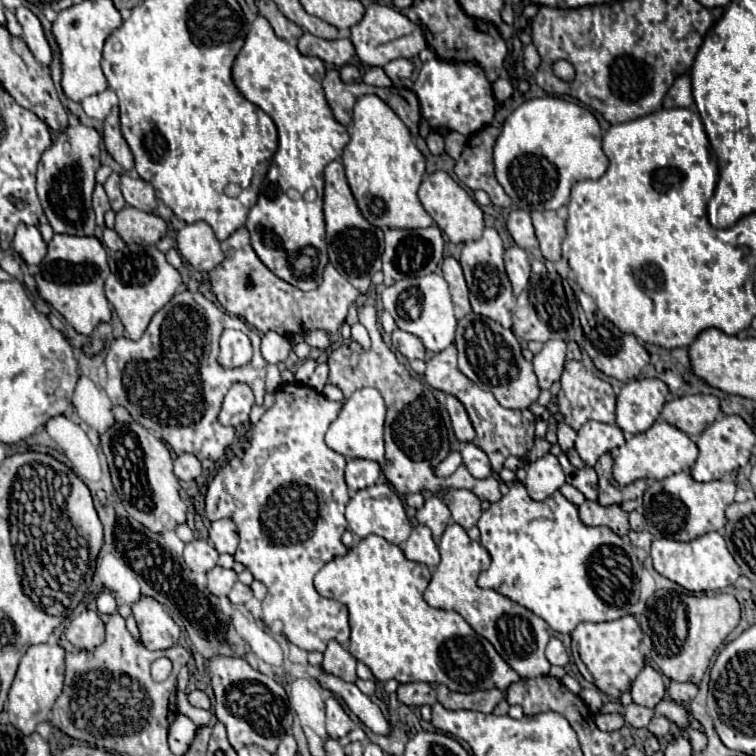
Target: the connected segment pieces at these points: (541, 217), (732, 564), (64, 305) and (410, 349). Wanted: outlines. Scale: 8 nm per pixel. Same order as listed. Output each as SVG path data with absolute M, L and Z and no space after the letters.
M531 212L539 250L545 260L561 258L561 244L565 240L565 222L555 212Z
M707 532L691 542L677 542L677 540L669 540L669 538L653 540L651 560L653 560L653 568L661 576L669 578L671 582L675 582L691 592L721 590L721 588L733 584L741 574L739 564L733 560L723 536L717 532Z
M55 234L49 242L49 252L41 260L35 274L39 296L49 302L79 334L89 336L97 324L111 320L109 302L103 292L109 274L107 252L95 236L69 236Z
M393 330L391 334L391 342L393 346L407 358L407 360L415 360L415 358L425 358L425 348L421 344L421 340L409 332L403 330Z

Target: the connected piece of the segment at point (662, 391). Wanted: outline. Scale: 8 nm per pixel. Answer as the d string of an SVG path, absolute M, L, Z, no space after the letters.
M657 378L629 380L617 396L617 426L625 434L645 432L667 400L669 388Z

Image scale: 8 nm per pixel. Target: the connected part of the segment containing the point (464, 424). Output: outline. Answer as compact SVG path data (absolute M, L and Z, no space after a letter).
M447 396L447 412L449 412L449 416L451 416L451 424L453 424L455 438L457 438L461 444L473 442L473 440L475 440L475 430L473 430L473 426L471 426L471 420L469 420L463 404L461 404L455 396Z

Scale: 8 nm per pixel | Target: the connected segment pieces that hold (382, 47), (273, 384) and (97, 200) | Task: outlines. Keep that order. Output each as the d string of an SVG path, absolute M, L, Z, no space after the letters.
M373 2L367 8L363 20L351 28L351 42L353 42L355 50L357 50L359 60L365 66L385 66L387 62L397 60L397 58L413 60L423 48L427 48L425 36L423 36L421 28L417 24L413 24L401 12L397 12L397 10L389 8L389 6L377 4L377 2Z
M269 366L267 368L267 382L265 382L267 392L275 392L279 388L279 384L281 384L281 372L279 372L279 368L277 366Z
M101 184L95 186L95 192L93 192L93 210L95 210L95 216L97 216L97 224L103 228L103 214L109 210L109 202L107 202L107 196L105 196L105 190Z

